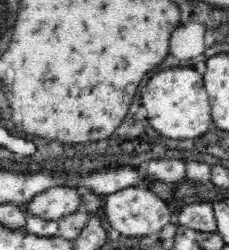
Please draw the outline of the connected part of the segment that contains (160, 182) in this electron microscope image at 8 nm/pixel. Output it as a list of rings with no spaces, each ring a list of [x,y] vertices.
[[[174,157],[173,159],[153,159],[147,165],[146,177],[152,181],[150,190],[167,203],[171,203],[167,189],[171,189],[171,185],[179,183],[181,179],[185,179],[186,162]]]

